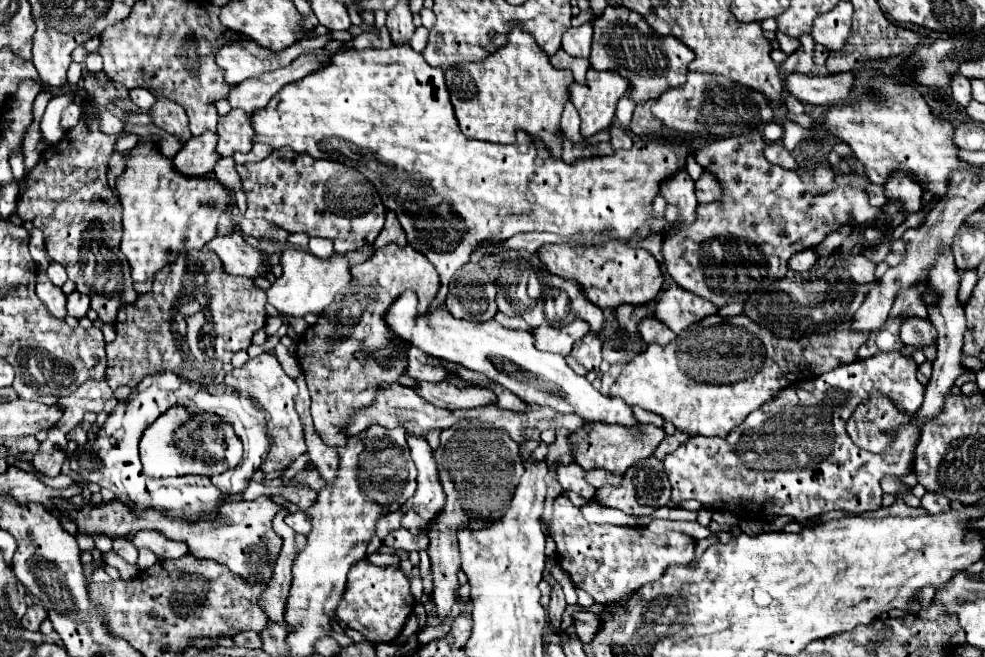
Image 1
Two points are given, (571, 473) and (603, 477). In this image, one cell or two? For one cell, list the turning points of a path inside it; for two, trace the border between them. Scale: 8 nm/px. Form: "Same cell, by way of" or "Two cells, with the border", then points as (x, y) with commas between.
Two cells, with the border (586, 471), (586, 480), (591, 485), (594, 485), (597, 489)

